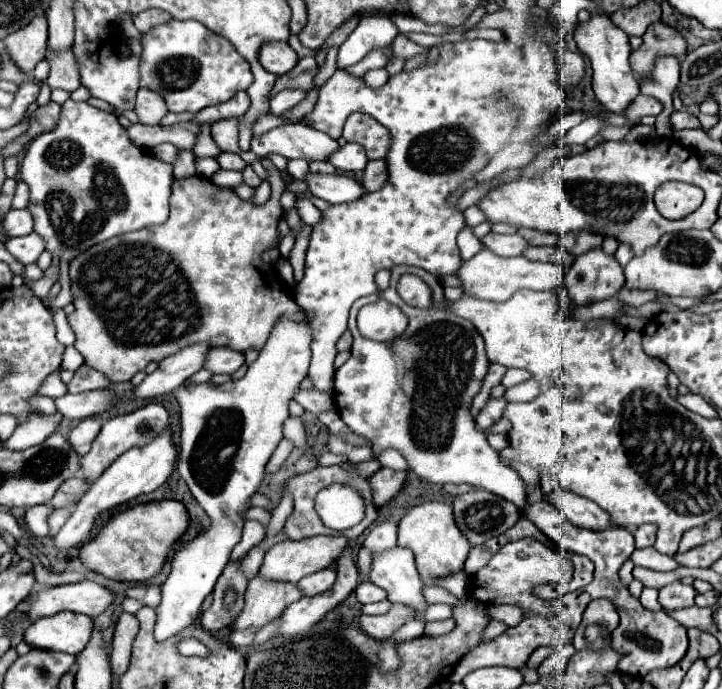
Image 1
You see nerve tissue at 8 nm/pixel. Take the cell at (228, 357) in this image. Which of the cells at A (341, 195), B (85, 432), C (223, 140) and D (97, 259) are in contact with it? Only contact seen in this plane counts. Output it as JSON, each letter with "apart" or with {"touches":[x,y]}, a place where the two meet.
{"A":"apart","B":"apart","C":"apart","D":{"touches":[229,346]}}

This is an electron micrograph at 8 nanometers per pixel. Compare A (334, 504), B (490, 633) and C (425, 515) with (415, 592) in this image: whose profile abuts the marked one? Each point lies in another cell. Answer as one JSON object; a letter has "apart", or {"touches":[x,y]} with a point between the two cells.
{"A":"apart","B":"apart","C":{"touches":[414,562]}}

